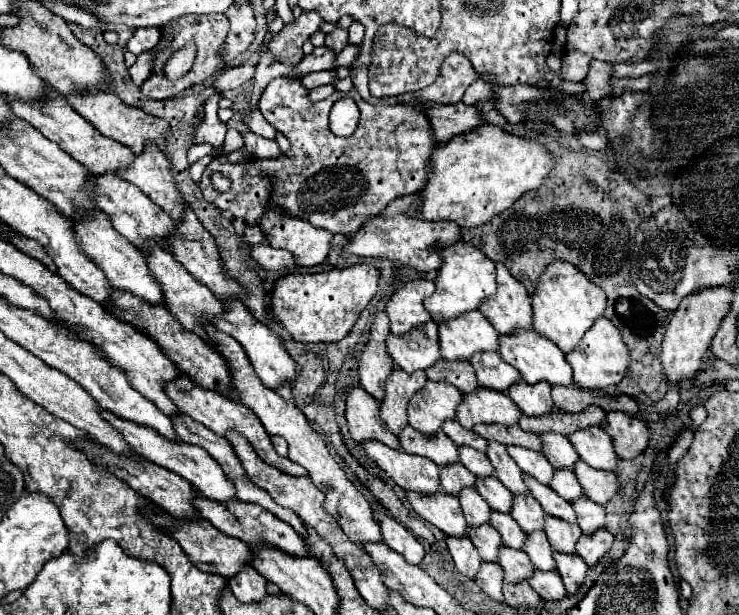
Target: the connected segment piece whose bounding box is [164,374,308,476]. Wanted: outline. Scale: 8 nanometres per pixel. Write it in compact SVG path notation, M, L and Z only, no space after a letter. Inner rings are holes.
M184 374L176 376L176 380L168 380L168 384L164 384L164 392L168 392L168 396L172 396L172 402L176 404L176 408L180 408L182 414L190 416L196 422L202 422L206 428L210 428L218 436L224 436L224 432L228 432L228 430L236 430L242 436L246 436L246 440L252 444L256 454L266 464L270 464L270 466L274 466L274 468L278 468L286 474L292 474L292 476L308 476L308 472L300 464L276 454L276 450L270 444L270 436L264 432L264 426L260 424L258 416L250 408L242 406L240 402L228 400L228 398L220 396L218 392L208 392L206 388L200 388L198 384L192 384L192 380L188 380L188 376L184 376Z

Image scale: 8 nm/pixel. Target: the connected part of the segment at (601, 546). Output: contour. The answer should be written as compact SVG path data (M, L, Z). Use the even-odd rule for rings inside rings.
M600 528L596 536L580 538L580 544L576 544L576 554L582 556L588 566L594 566L602 558L602 554L612 546L612 542L614 542L614 536L606 528Z

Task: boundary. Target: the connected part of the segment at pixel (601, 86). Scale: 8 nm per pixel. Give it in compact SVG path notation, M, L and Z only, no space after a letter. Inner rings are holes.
M594 60L590 64L590 72L584 80L586 86L588 86L586 94L590 96L590 100L600 100L600 98L612 94L612 86L610 86L612 72L614 72L614 68L610 64L600 62L600 60Z

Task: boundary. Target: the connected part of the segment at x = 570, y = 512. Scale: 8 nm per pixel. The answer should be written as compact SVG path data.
M522 476L524 484L528 486L528 490L534 494L534 498L542 504L544 512L556 518L562 518L566 522L576 522L576 514L570 502L566 502L564 498L560 498L552 488L540 484L538 480L532 480L532 476Z

